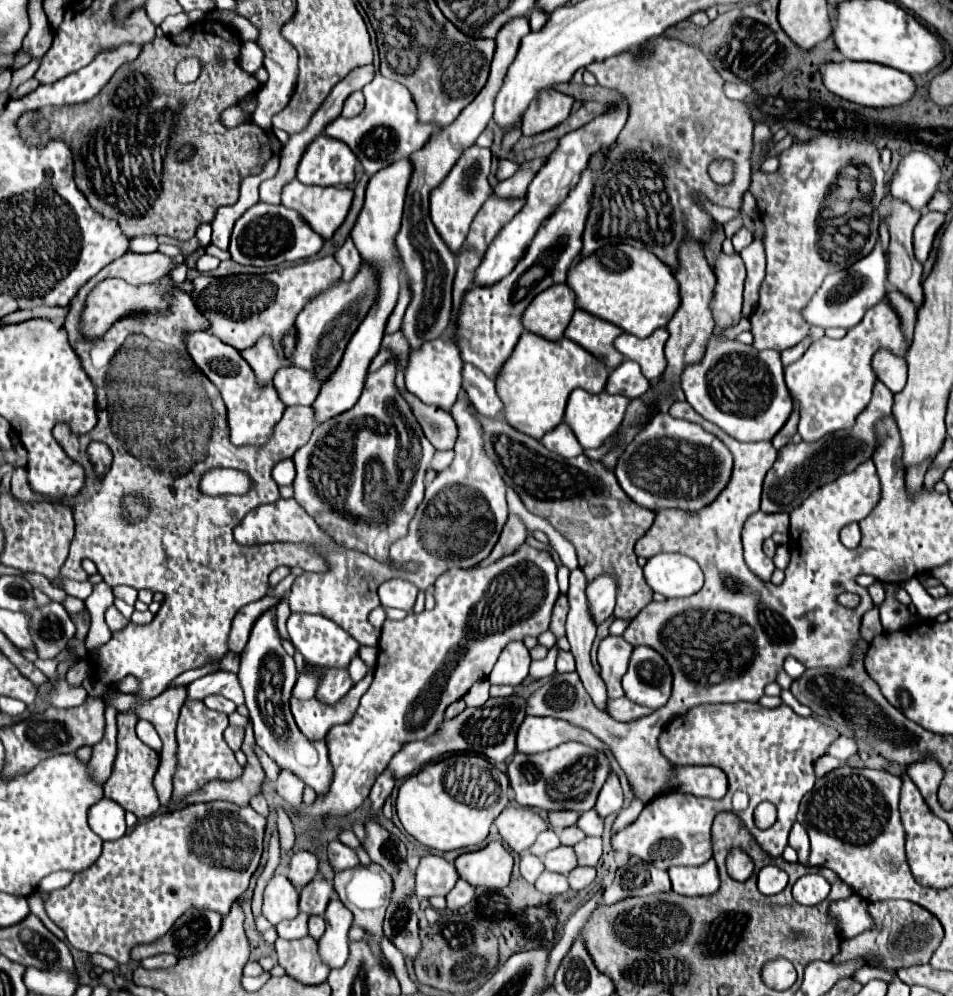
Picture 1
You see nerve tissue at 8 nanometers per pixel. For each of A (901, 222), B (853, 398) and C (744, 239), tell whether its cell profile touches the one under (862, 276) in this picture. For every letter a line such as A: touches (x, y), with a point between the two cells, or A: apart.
A: touches (888, 268)
B: touches (864, 313)
C: apart

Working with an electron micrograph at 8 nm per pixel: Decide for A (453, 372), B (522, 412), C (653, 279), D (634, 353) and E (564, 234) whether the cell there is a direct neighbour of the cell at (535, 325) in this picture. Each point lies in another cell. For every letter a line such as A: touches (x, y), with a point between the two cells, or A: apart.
A: apart
B: touches (543, 337)
C: touches (574, 294)
D: apart
E: touches (533, 299)

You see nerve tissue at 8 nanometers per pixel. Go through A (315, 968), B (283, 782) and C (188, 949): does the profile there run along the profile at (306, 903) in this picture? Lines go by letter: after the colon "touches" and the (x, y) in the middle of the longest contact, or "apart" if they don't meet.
A: apart
B: apart
C: apart

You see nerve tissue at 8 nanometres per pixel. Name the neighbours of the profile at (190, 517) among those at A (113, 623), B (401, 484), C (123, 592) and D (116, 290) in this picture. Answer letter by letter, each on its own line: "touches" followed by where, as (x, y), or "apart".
A: touches (121, 629)
B: touches (305, 443)
C: touches (126, 584)
D: touches (124, 315)

